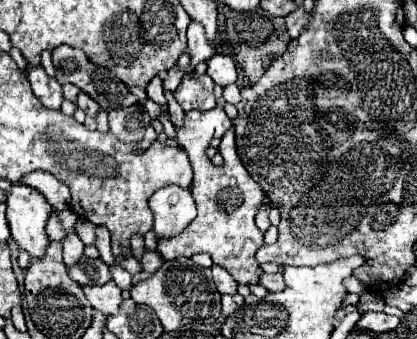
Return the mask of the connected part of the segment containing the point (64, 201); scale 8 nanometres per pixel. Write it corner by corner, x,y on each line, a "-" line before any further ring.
31,171
25,177
21,177
19,183
21,185
27,185
27,187
33,187
35,191
39,191
49,201
49,205
55,211
63,211
63,209
69,207
69,201
71,201
69,189
63,183
59,183
55,179
55,175
51,175
51,173

